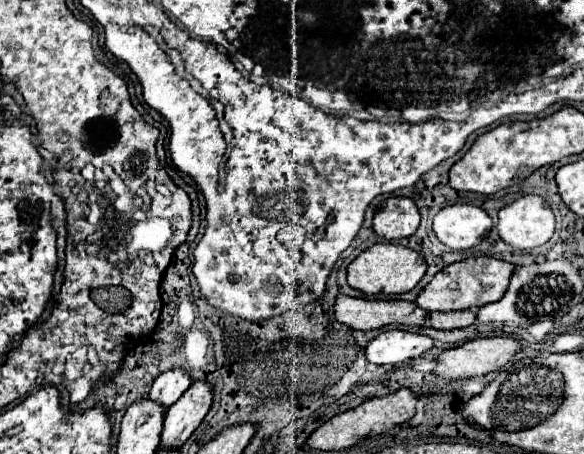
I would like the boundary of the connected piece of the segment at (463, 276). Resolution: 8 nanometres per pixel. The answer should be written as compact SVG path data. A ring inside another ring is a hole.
M470 257L458 261L444 267L440 273L436 273L432 281L422 289L416 303L426 311L462 311L462 309L494 303L504 295L512 271L514 271L512 263L494 257L476 257L476 259Z

